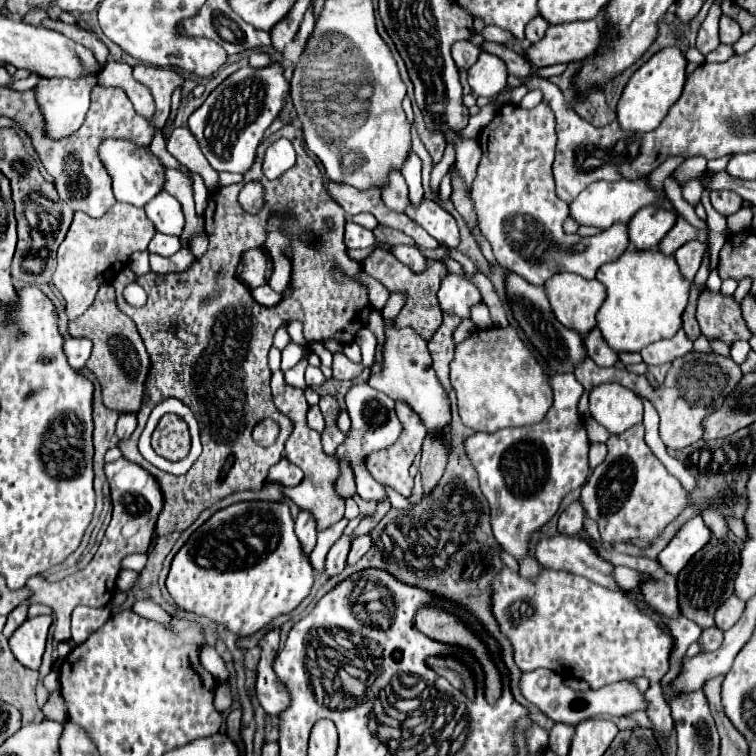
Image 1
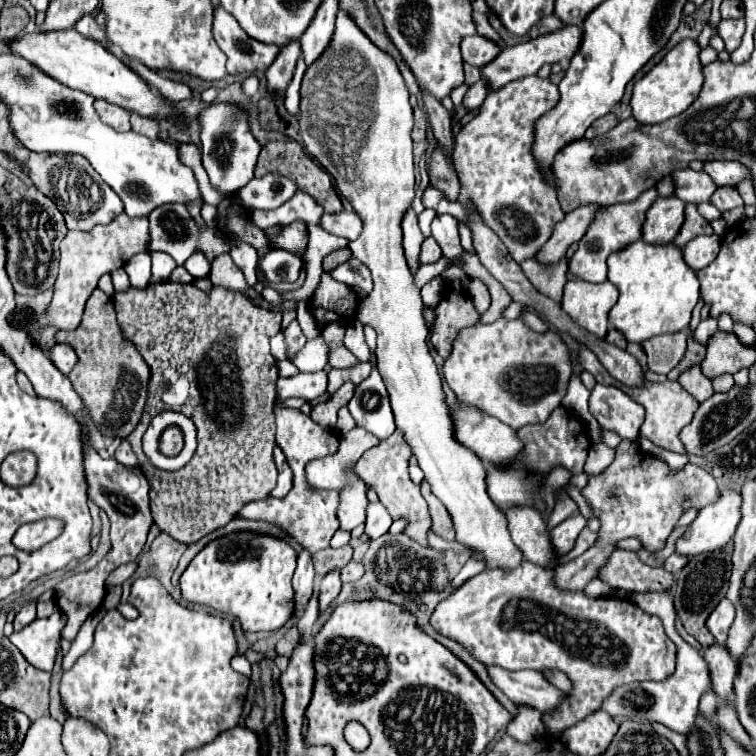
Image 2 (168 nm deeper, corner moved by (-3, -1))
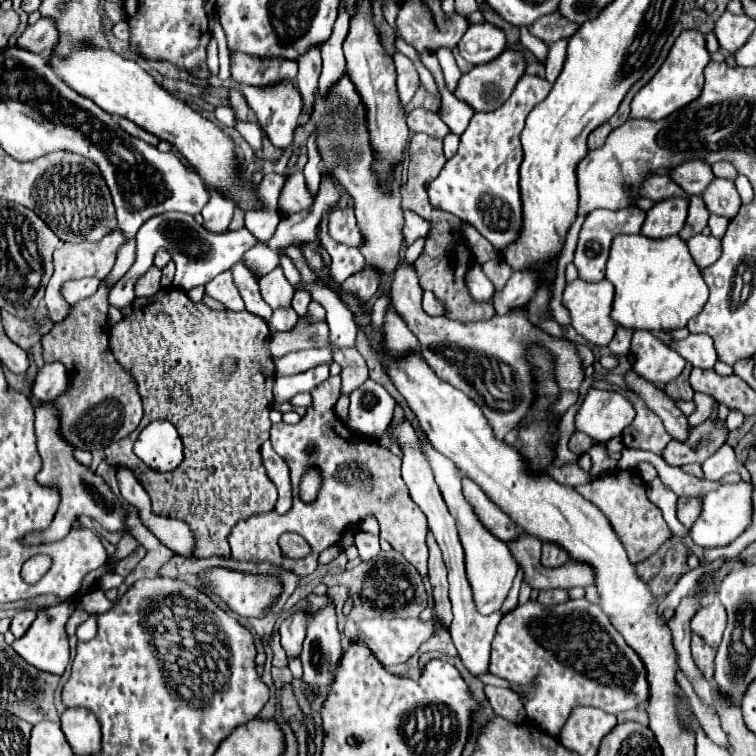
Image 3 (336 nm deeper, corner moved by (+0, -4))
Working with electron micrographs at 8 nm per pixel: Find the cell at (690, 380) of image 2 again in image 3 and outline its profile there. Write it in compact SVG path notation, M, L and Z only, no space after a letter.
M694 393L694 405L696 405L696 411L688 417L688 423L694 427L694 425L700 425L704 419L710 417L714 405L716 405L716 399L712 399L710 395L704 395L704 393Z

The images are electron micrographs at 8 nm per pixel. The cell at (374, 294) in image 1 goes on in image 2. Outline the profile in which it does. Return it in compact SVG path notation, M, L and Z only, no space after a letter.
M351 256L347 262L339 264L337 268L333 268L331 272L331 278L337 280L337 282L343 282L343 284L349 284L349 286L357 286L361 288L365 294L371 292L371 272L365 264L361 264L355 256Z

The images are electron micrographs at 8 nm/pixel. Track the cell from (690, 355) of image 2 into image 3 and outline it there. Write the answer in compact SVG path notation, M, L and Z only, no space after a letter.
M686 363L684 371L680 373L680 377L676 377L672 383L666 385L666 395L668 395L668 397L672 397L672 399L692 399L694 391L692 391L692 387L690 387L690 383L688 383L690 369L692 369L692 365Z

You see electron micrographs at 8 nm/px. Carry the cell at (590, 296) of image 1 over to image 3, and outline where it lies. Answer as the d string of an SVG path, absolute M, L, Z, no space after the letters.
M576 279L566 285L564 299L562 299L564 307L570 311L572 327L578 331L578 335L582 335L592 345L608 345L610 339L614 337L616 323L610 319L612 301L614 301L614 287L608 279L600 283L586 283L582 279Z

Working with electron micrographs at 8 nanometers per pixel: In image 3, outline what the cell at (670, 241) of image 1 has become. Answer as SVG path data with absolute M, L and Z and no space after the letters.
M692 197L690 199L690 207L688 207L686 225L682 227L682 231L678 233L678 237L682 241L688 241L692 235L702 233L702 229L708 225L708 217L710 217L710 213L708 213L702 197Z

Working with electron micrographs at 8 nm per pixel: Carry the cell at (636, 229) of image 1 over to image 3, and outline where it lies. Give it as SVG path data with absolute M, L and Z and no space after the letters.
M682 197L654 203L642 225L642 235L650 239L664 239L670 235L678 235L680 229L684 227L686 211L688 211L688 199Z

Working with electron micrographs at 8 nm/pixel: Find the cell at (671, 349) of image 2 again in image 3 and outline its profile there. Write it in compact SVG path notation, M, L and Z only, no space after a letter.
M650 331L634 333L630 353L636 357L634 371L652 383L656 381L668 383L676 379L686 363L674 349L670 349Z

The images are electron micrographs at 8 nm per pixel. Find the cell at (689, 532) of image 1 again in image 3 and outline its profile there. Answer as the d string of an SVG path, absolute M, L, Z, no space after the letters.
M736 483L722 485L716 491L710 491L702 499L702 513L690 529L690 537L698 547L724 547L732 543L752 521L752 485Z

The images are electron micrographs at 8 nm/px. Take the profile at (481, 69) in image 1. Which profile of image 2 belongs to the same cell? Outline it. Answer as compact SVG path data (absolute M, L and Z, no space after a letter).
M477 80L471 88L469 88L469 92L465 94L465 98L463 98L463 108L467 110L467 112L471 112L471 110L477 110L481 104L483 104L483 100L485 100L485 96L489 94L489 90L487 90L487 84L483 82L483 80Z

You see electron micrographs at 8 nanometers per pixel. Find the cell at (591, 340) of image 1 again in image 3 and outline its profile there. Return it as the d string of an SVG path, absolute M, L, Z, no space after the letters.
M618 327L612 343L608 343L608 349L616 357L618 355L628 355L628 351L630 351L630 339L632 339L632 331L626 331L624 327Z

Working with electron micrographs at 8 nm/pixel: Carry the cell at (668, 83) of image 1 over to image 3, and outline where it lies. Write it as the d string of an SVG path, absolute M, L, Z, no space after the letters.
M690 29L690 31L682 31L680 37L676 39L676 43L672 45L664 65L658 69L658 73L634 95L630 107L632 113L630 117L634 119L650 119L650 121L658 121L668 117L670 113L682 109L684 105L692 103L694 99L698 99L698 95L702 93L702 85L704 85L704 77L702 71L710 61L710 53L706 51L706 43L702 33Z

